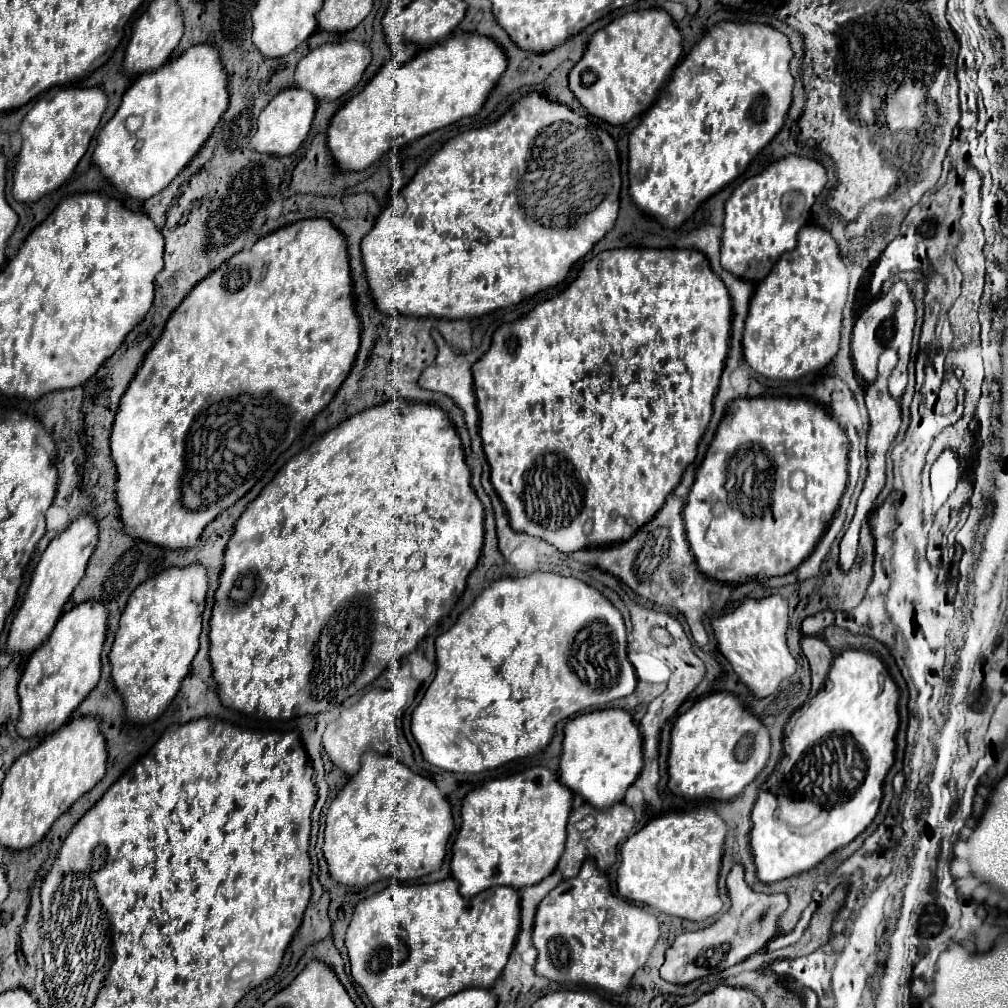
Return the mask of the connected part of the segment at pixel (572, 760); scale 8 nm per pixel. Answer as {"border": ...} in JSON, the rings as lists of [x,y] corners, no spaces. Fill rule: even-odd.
{"border":[[[599,709],[583,713],[565,725],[559,779],[595,809],[619,803],[627,787],[643,769],[643,743],[637,723],[627,709]]]}

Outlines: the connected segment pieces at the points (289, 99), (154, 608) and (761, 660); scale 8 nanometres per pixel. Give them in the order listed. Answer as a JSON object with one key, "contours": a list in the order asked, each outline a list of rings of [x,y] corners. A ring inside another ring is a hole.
{"contours":[[[[293,87],[277,93],[257,119],[257,133],[251,139],[251,149],[257,149],[259,153],[269,153],[269,155],[295,153],[311,129],[315,109],[317,109],[317,99],[305,89]]],[[[195,563],[165,569],[131,593],[109,653],[111,677],[125,701],[129,721],[153,721],[179,693],[181,681],[189,675],[191,661],[199,649],[205,595],[207,569]]],[[[779,593],[763,599],[747,599],[733,613],[713,621],[719,651],[729,659],[737,677],[761,699],[771,695],[783,679],[795,673],[795,659],[787,647],[787,599]]]]}

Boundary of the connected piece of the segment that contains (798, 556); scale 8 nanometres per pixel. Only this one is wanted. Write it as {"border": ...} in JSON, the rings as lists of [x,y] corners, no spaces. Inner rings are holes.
{"border":[[[761,396],[735,399],[727,407],[725,417],[719,423],[719,429],[715,433],[715,439],[713,439],[713,443],[707,449],[707,455],[705,455],[699,471],[697,471],[695,483],[693,483],[693,487],[689,491],[689,497],[687,497],[687,505],[683,509],[683,521],[685,521],[687,541],[689,541],[689,547],[691,547],[693,555],[695,555],[695,563],[699,565],[699,571],[703,575],[715,579],[715,581],[731,583],[731,585],[741,585],[741,583],[747,583],[747,581],[757,579],[757,577],[769,579],[769,577],[787,575],[793,569],[797,569],[811,555],[811,551],[819,543],[821,535],[829,527],[829,523],[831,523],[831,519],[833,519],[833,515],[835,515],[835,511],[839,507],[839,501],[841,501],[841,497],[845,493],[845,487],[847,487],[847,455],[849,455],[849,439],[843,433],[843,429],[839,427],[839,423],[829,415],[829,411],[823,405],[817,405],[817,403],[804,397]],[[795,471],[803,471],[805,473],[805,479],[807,479],[807,485],[801,491],[795,491],[791,487],[791,475]]]}

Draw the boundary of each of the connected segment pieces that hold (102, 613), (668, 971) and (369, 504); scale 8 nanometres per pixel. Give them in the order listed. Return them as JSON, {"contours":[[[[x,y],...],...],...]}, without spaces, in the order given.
{"contours":[[[[83,601],[71,611],[63,613],[51,631],[49,639],[35,649],[21,673],[19,699],[21,717],[17,733],[31,737],[37,733],[53,733],[67,723],[77,705],[99,683],[101,675],[101,649],[107,637],[107,609],[99,601]]],[[[735,863],[727,877],[727,891],[731,897],[731,909],[723,913],[713,925],[693,931],[681,933],[673,945],[665,951],[665,963],[661,965],[661,979],[669,983],[691,983],[695,979],[703,979],[709,975],[717,975],[723,969],[729,969],[747,957],[763,951],[767,943],[777,937],[779,917],[787,911],[789,899],[787,893],[755,893],[745,881],[743,865]]],[[[393,399],[383,405],[365,409],[295,455],[275,475],[275,479],[259,493],[259,497],[245,509],[235,523],[235,533],[227,545],[219,589],[215,593],[215,607],[211,617],[211,665],[213,679],[219,685],[219,699],[225,707],[269,717],[291,719],[299,715],[315,715],[369,685],[395,659],[409,655],[421,643],[431,627],[445,617],[461,597],[467,577],[477,565],[483,549],[483,505],[471,487],[471,471],[465,465],[461,439],[445,409],[433,403],[409,403]]]]}

